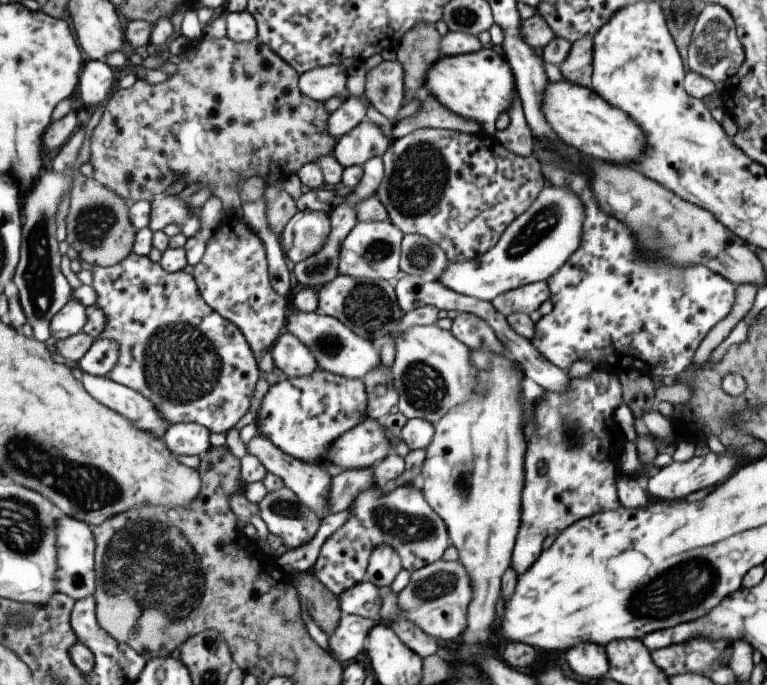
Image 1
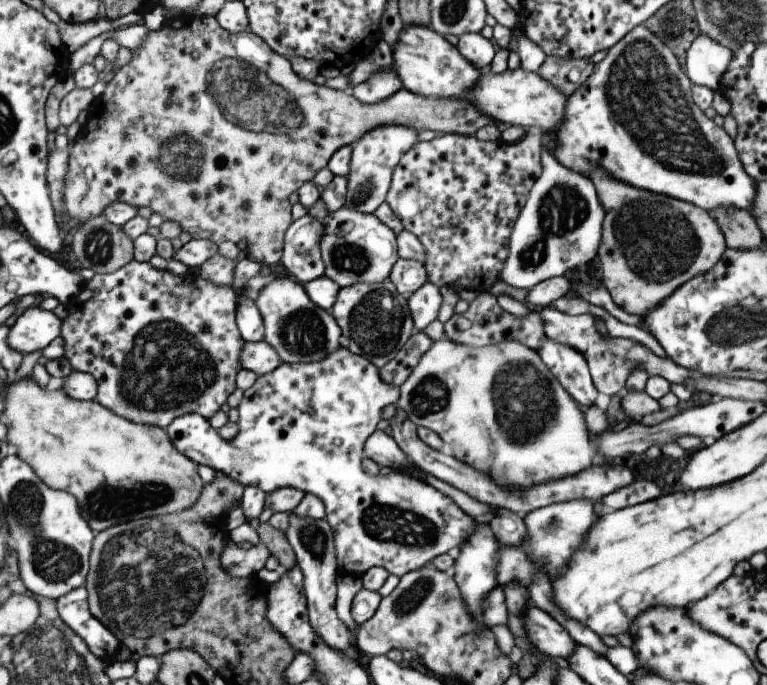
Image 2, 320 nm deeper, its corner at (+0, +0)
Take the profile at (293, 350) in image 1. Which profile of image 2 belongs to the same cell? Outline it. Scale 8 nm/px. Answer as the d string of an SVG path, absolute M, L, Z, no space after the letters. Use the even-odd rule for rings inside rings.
M245 341L238 362L242 369L252 371L257 377L272 372L281 364L277 354L264 341Z

